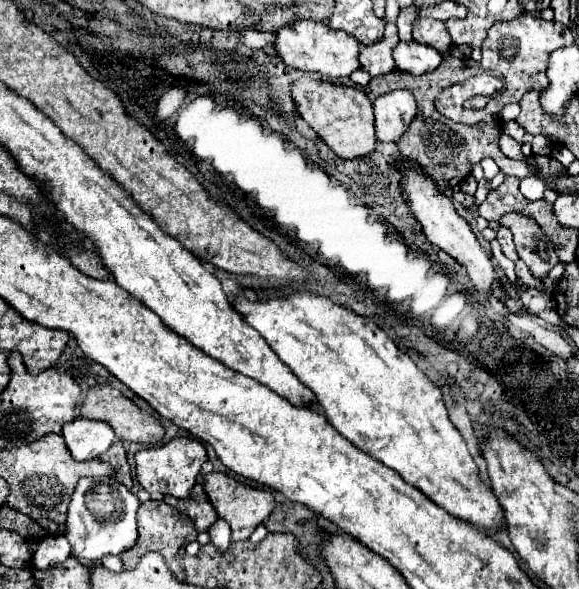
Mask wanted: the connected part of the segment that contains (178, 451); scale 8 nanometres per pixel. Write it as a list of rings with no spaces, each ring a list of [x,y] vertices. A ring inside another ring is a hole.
[[[175,438],[159,448],[143,448],[135,454],[137,464],[137,480],[149,494],[159,494],[159,482],[165,482],[163,496],[185,498],[197,482],[201,464],[207,460],[207,452],[199,440],[193,438]]]

